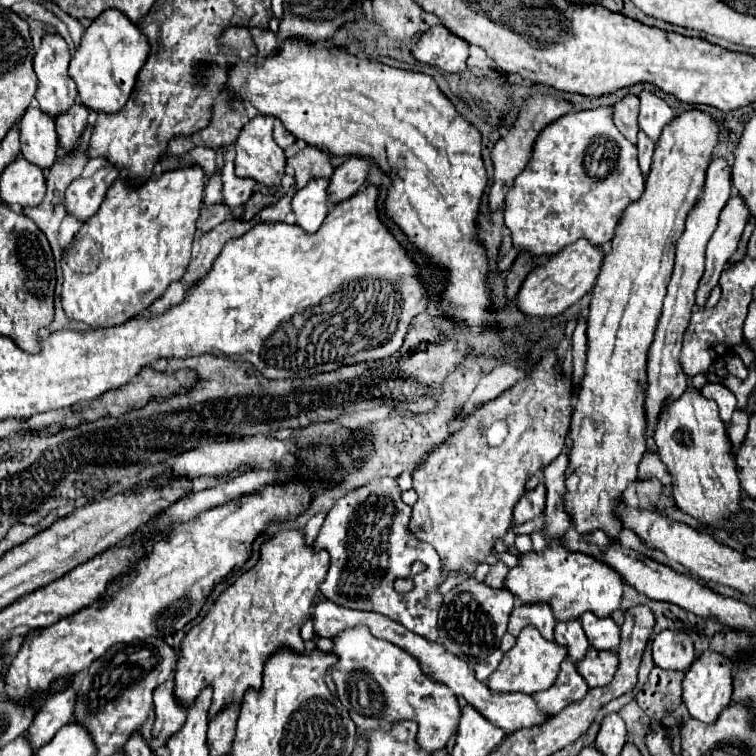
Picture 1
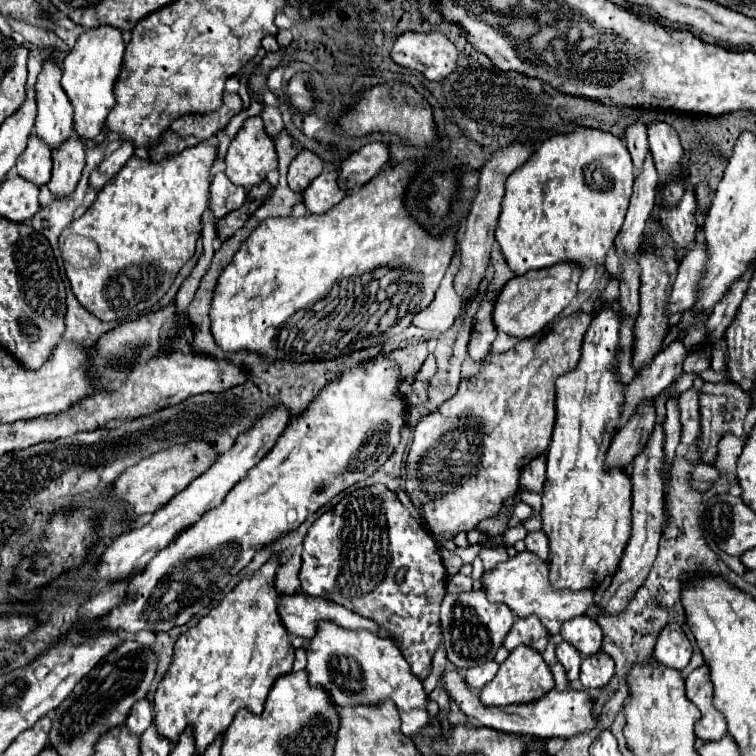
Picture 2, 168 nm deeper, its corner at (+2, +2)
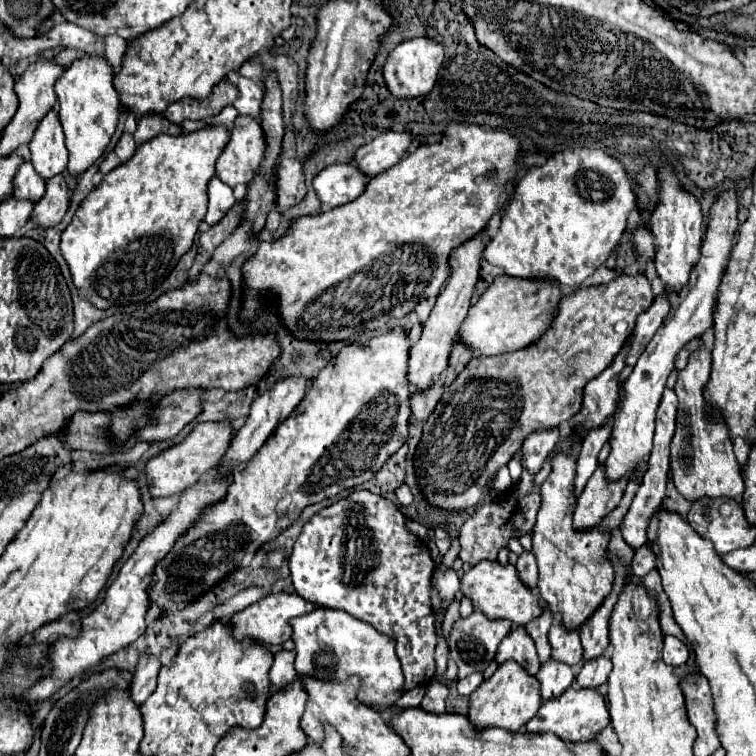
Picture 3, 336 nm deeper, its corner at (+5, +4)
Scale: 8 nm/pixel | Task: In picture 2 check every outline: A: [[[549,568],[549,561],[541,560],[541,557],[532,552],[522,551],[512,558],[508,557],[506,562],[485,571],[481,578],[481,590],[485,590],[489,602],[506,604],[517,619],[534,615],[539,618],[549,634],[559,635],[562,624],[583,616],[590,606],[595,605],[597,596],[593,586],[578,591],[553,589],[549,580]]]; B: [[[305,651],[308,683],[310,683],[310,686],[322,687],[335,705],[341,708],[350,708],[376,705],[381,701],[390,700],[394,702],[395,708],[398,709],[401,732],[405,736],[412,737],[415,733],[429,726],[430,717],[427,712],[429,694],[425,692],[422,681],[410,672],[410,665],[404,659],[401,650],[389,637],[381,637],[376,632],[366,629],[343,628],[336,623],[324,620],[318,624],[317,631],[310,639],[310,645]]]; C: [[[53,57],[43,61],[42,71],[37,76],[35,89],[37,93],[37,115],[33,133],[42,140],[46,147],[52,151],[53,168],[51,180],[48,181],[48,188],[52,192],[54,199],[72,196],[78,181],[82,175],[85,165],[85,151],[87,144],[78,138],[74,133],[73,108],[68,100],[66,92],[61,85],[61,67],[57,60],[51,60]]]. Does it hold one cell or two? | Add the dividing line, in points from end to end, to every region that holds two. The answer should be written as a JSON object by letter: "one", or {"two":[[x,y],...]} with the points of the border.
{"A":"one","B":"one","C":{"two":[[73,134],[62,143],[52,152]]}}

